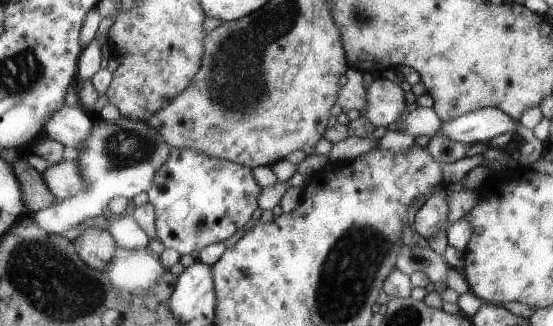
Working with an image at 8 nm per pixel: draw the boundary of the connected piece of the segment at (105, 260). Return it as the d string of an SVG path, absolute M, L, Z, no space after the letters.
M89 227L73 239L80 256L93 269L107 269L116 255L116 240L101 227Z

